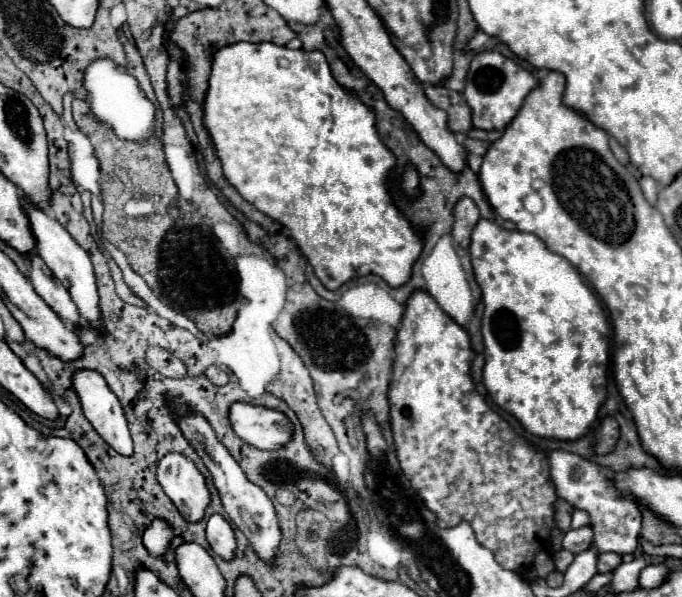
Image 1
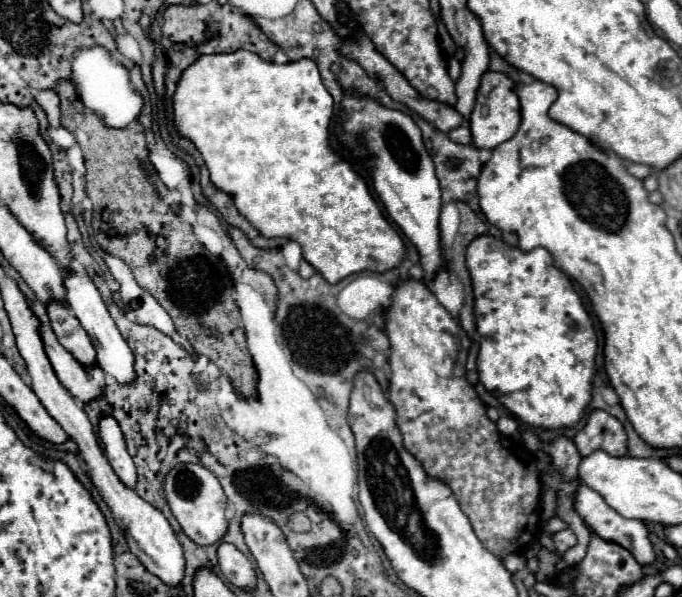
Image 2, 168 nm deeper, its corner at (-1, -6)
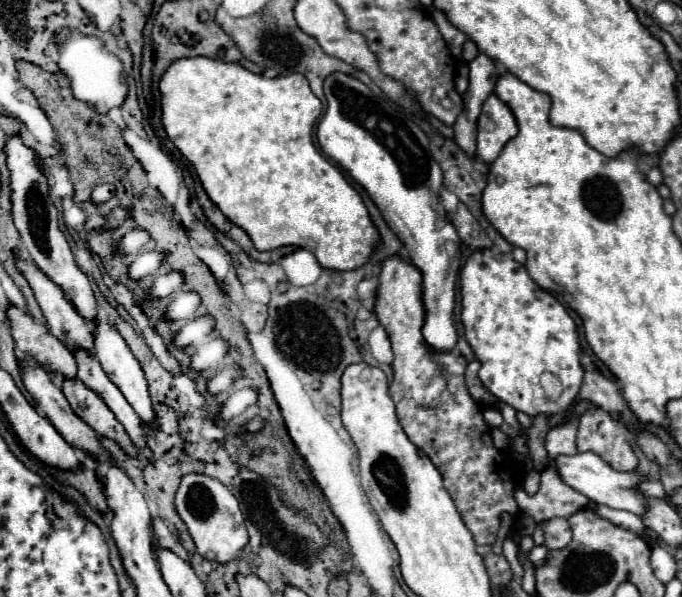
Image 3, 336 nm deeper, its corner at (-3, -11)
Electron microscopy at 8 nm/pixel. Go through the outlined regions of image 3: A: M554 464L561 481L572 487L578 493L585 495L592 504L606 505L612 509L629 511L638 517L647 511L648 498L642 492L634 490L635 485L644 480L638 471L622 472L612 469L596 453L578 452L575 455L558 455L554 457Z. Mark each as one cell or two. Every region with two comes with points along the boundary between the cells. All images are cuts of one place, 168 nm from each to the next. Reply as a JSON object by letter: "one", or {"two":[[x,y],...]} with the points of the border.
{"A":"one"}

